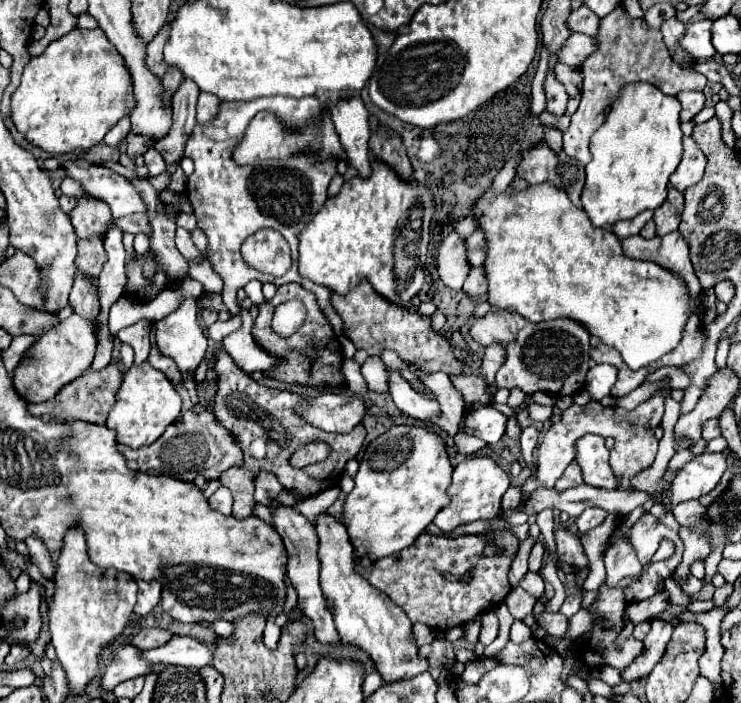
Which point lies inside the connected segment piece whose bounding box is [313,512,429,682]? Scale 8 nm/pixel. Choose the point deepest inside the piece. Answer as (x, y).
(365, 617)

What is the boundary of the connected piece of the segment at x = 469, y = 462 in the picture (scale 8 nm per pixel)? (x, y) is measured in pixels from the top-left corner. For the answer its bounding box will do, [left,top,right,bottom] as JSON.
[433,456,509,530]

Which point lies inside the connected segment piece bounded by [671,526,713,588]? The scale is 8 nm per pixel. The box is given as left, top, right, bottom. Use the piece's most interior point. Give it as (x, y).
(697, 545)

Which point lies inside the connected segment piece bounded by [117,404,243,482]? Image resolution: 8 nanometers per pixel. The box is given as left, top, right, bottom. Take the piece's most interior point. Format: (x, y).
(197, 445)

